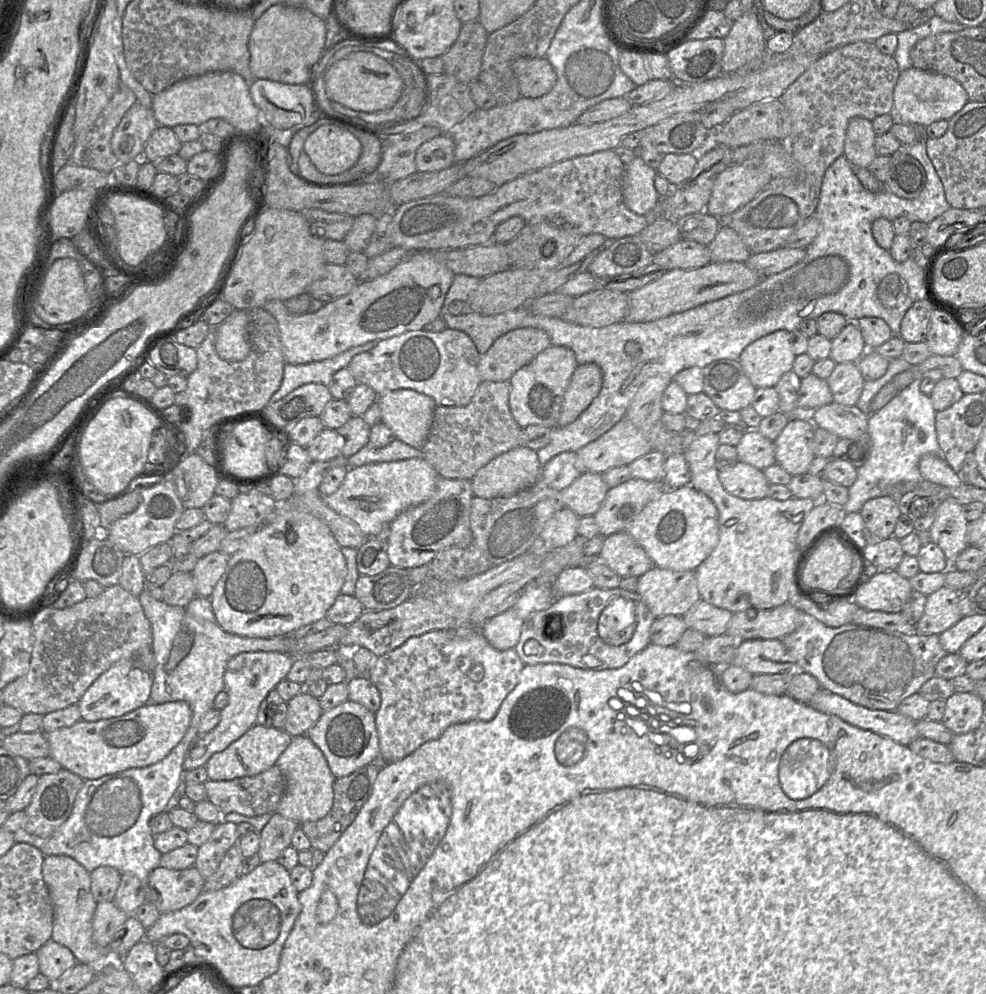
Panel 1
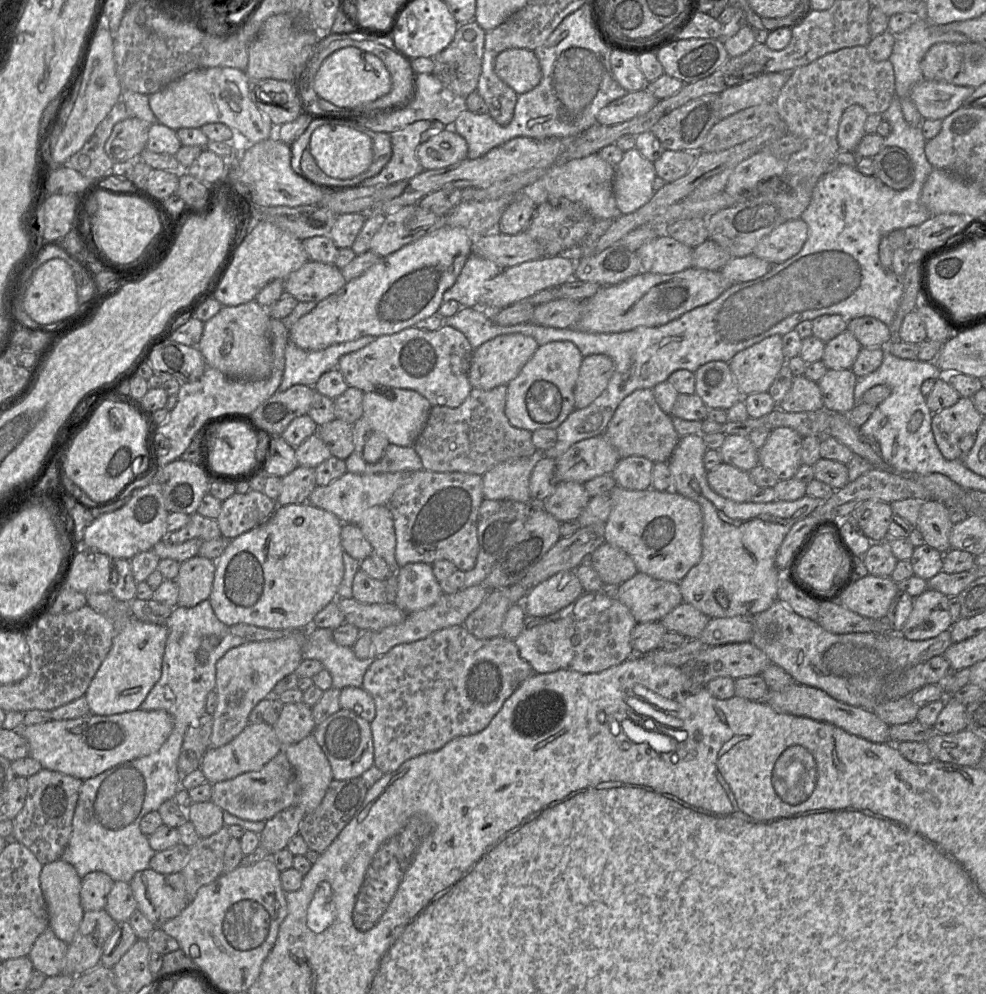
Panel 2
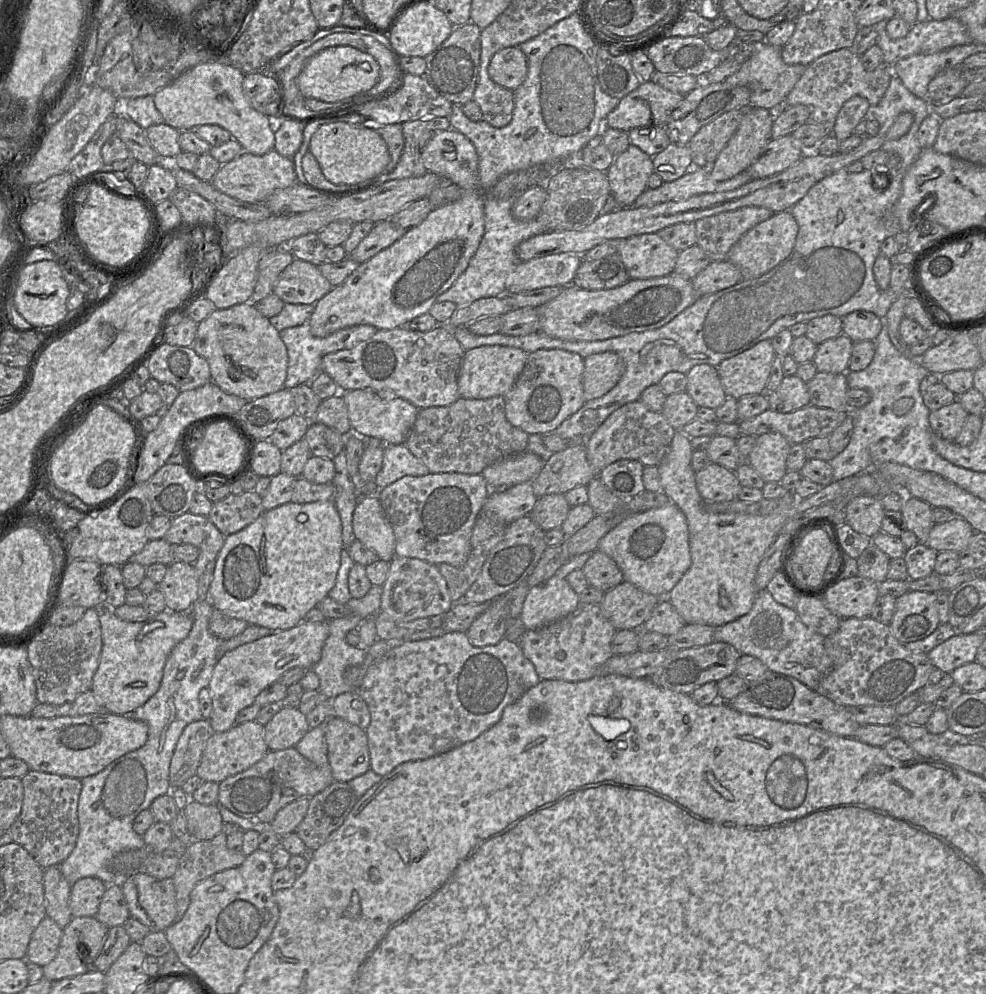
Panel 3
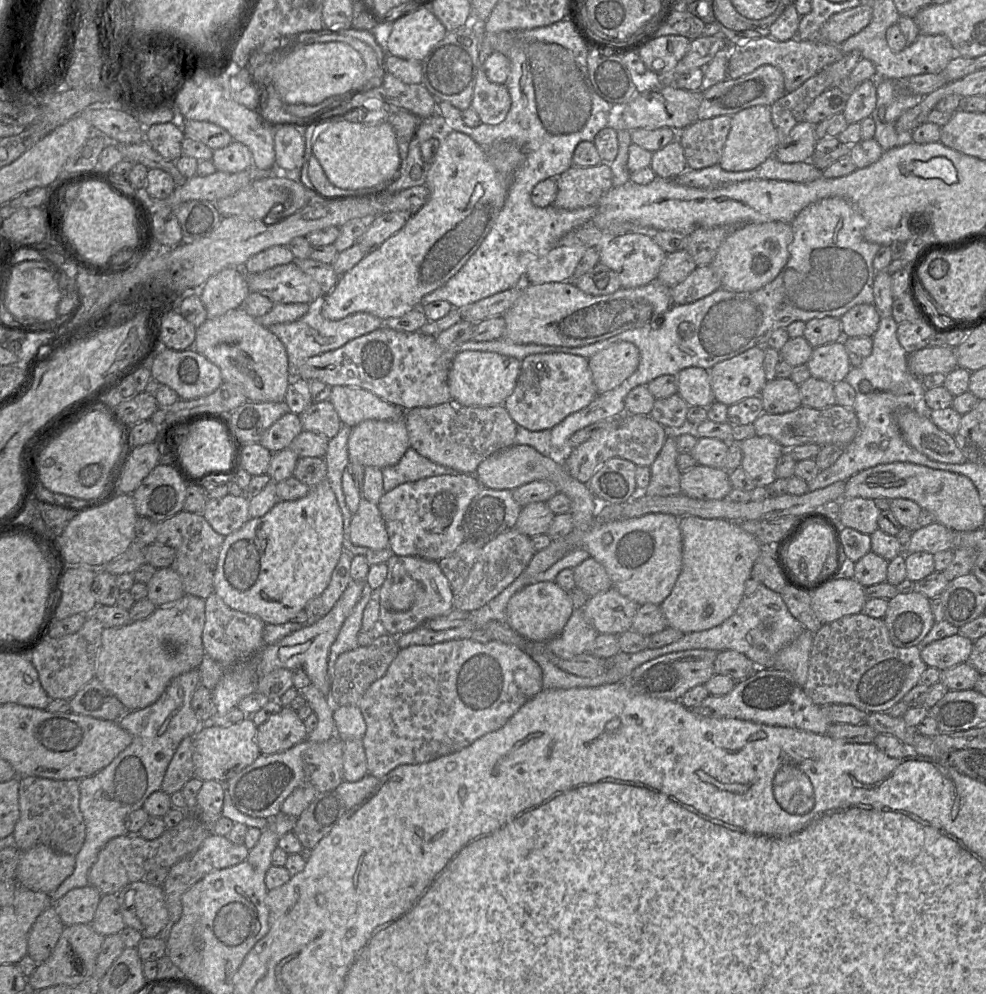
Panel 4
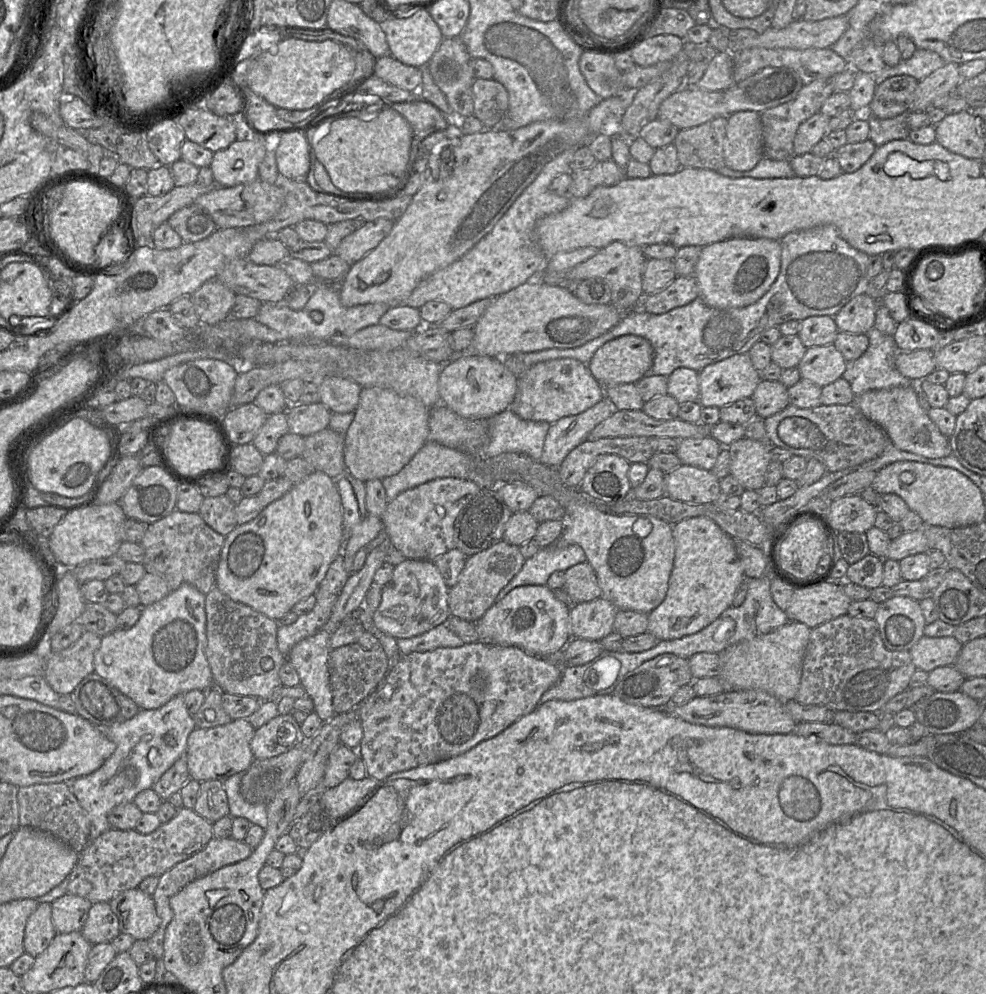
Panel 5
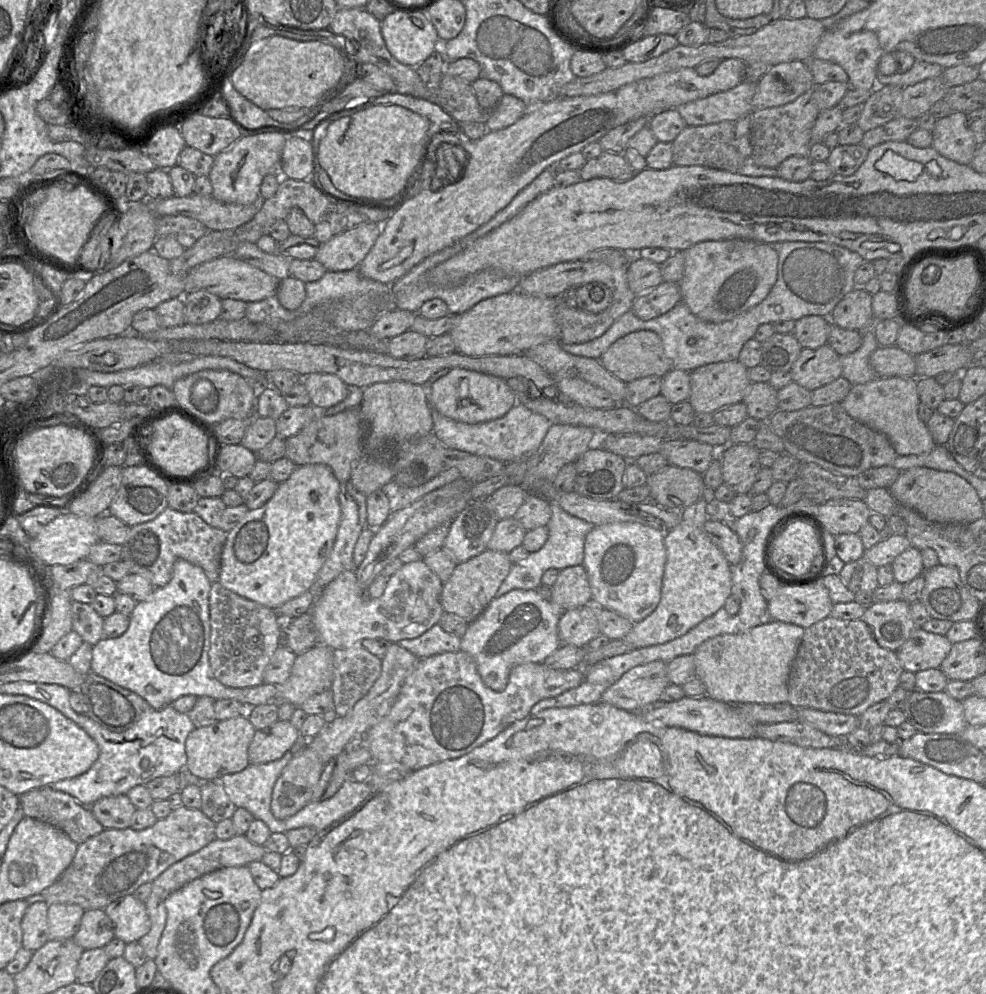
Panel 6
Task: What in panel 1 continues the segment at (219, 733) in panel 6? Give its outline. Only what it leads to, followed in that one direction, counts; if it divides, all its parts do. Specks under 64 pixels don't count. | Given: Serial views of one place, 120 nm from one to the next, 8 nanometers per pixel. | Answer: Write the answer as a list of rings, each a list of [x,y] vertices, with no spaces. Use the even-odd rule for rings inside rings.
[[[255,724],[242,737],[231,743],[225,750],[215,753],[206,763],[208,779],[230,781],[236,778],[252,777],[272,767],[288,747],[292,736],[273,726]]]

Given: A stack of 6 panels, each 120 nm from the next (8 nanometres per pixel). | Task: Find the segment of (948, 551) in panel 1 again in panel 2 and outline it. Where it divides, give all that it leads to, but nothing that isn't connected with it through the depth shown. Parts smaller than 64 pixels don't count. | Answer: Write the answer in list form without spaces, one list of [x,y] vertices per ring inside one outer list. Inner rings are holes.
[[[935,499],[924,500],[916,528],[922,533],[926,544],[946,553],[951,549],[949,537],[953,525],[947,505]]]

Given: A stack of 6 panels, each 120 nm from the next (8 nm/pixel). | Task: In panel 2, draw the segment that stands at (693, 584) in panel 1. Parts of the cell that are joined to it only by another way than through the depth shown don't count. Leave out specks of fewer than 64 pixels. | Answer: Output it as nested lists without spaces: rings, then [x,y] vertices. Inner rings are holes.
[[[641,572],[619,585],[616,599],[629,609],[637,623],[661,621],[683,602],[679,583],[655,579]]]

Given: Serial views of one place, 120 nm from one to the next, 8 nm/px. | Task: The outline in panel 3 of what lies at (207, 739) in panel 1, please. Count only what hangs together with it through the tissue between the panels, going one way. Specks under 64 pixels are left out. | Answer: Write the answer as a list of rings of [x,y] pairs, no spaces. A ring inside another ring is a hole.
[[[328,621],[301,622],[295,627],[226,652],[216,663],[209,686],[212,714],[210,723],[215,733],[229,730],[235,725],[238,713],[254,704],[257,695],[295,667],[311,669],[319,662],[324,643],[329,635]]]

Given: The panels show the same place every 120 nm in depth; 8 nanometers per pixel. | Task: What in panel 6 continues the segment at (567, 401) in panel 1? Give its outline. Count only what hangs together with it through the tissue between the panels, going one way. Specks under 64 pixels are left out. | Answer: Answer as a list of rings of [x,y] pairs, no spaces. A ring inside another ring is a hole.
[[[638,330],[619,338],[601,355],[599,361],[608,372],[626,384],[646,376],[663,377],[672,370],[672,361],[664,352],[660,336],[650,330]]]

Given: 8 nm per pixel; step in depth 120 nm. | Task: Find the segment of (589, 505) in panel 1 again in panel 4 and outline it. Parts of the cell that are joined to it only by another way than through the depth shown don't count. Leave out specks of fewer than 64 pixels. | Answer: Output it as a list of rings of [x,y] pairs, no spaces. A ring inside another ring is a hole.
[[[535,502],[522,508],[514,529],[533,538],[546,534],[555,514],[545,502]]]

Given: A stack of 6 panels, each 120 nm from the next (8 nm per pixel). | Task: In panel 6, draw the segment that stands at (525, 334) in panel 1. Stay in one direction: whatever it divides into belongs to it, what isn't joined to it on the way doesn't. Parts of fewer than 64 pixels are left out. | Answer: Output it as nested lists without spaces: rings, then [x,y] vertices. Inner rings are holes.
[[[452,368],[429,384],[430,407],[453,420],[476,424],[503,417],[517,403],[514,391],[502,378],[462,368]]]

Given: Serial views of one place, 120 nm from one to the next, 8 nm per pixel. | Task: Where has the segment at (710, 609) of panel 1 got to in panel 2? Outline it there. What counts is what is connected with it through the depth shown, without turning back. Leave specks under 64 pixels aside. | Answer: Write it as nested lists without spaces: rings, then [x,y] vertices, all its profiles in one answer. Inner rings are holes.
[[[682,602],[661,619],[661,623],[669,632],[677,632],[687,638],[697,639],[710,617],[700,612],[689,603]]]

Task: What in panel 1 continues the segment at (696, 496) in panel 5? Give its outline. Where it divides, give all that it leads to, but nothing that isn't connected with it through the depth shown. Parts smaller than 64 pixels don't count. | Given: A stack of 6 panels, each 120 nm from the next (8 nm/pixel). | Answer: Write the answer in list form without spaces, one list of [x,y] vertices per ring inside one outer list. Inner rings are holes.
[[[744,462],[719,470],[719,480],[725,490],[742,499],[762,499],[767,497],[769,482],[763,470]]]

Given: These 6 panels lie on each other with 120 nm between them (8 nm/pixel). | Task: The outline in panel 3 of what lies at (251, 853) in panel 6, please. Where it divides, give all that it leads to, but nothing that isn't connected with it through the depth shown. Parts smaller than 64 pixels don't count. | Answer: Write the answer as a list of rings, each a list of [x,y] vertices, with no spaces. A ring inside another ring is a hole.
[[[222,831],[211,840],[193,840],[181,856],[177,869],[172,877],[176,894],[176,917],[179,921],[190,904],[190,894],[195,886],[206,878],[226,869],[241,865],[246,856],[236,853],[227,847],[227,835]]]

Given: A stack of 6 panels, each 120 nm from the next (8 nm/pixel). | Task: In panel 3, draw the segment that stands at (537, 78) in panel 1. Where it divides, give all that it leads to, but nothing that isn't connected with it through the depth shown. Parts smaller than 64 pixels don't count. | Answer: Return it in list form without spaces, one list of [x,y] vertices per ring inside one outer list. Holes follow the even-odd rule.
[[[508,47],[496,52],[488,65],[491,80],[511,91],[524,82],[527,70],[527,58],[519,47]]]

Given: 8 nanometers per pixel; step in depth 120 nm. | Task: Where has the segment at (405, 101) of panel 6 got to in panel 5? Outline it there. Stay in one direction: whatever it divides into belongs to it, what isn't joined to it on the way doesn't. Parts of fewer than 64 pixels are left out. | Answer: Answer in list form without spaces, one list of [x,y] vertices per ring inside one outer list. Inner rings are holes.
[[[422,98],[409,102],[388,103],[382,108],[392,108],[400,113],[412,129],[409,161],[404,171],[404,177],[409,179],[422,140],[435,131],[445,130],[455,118],[447,117],[437,107]]]

